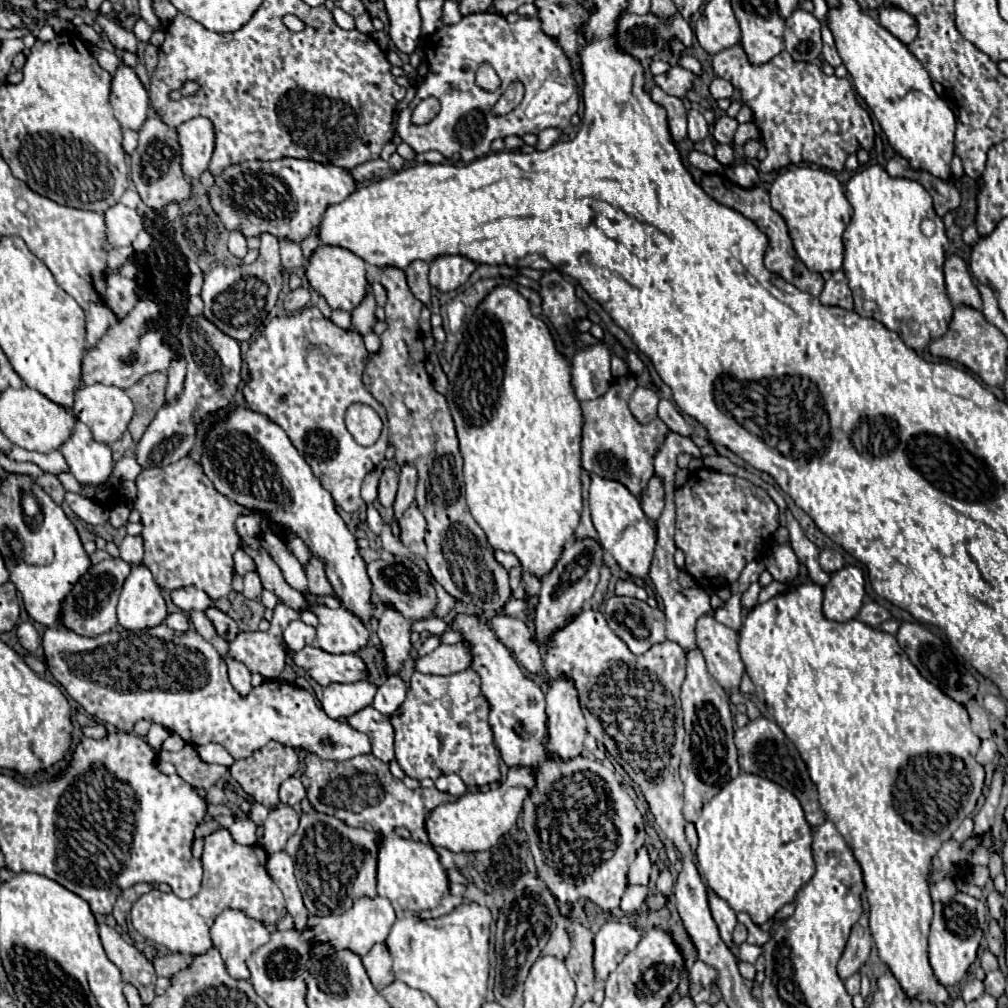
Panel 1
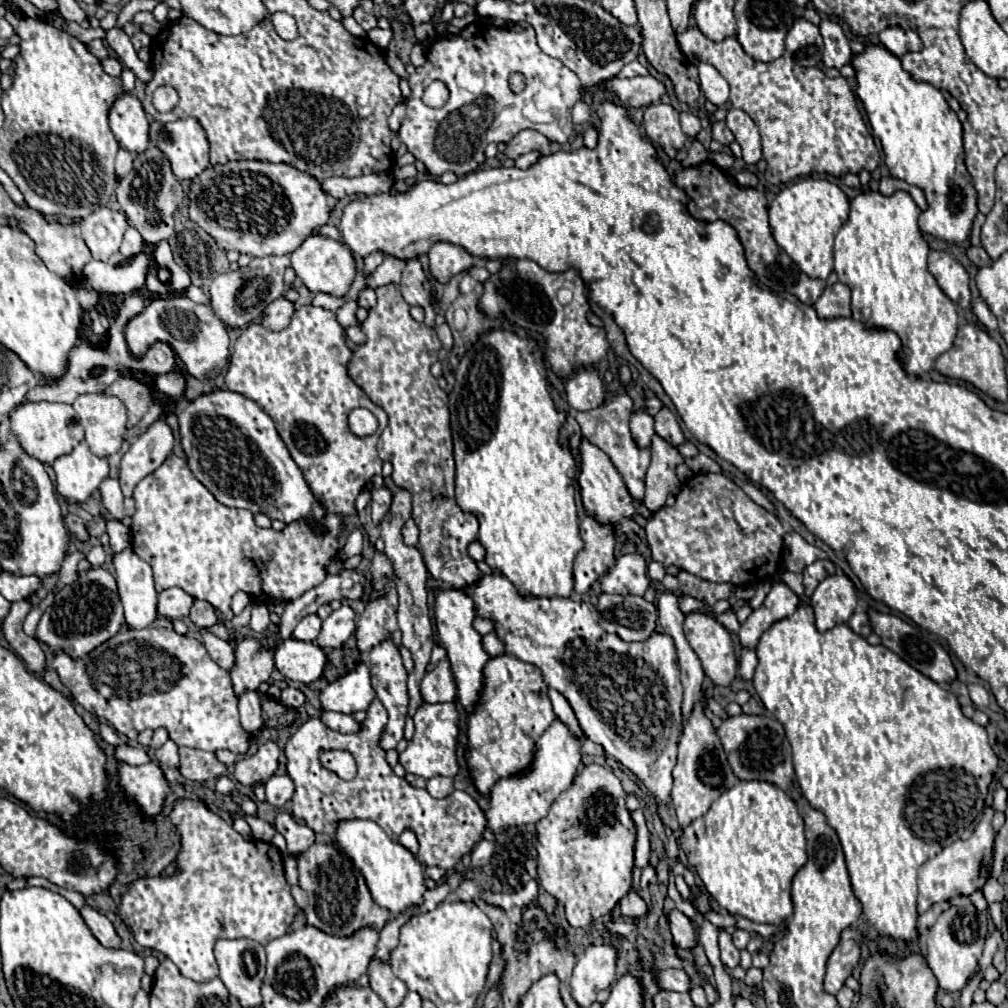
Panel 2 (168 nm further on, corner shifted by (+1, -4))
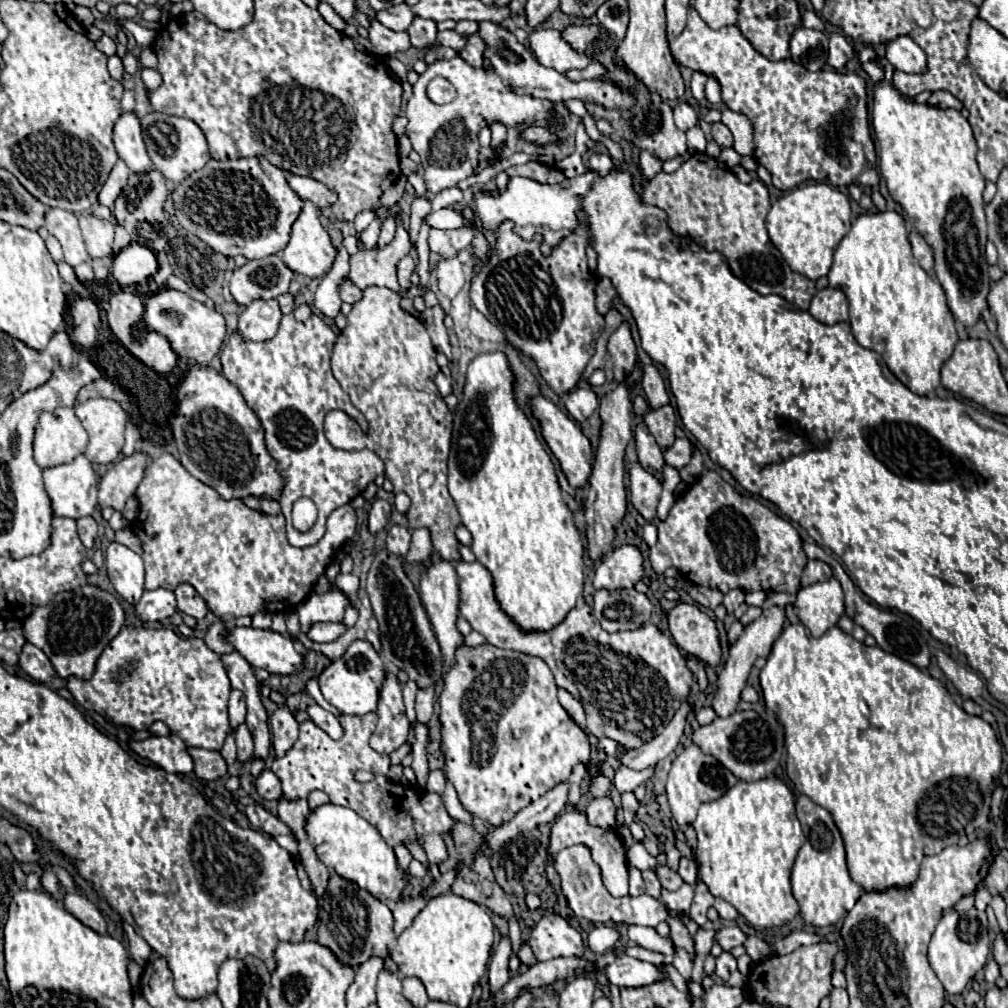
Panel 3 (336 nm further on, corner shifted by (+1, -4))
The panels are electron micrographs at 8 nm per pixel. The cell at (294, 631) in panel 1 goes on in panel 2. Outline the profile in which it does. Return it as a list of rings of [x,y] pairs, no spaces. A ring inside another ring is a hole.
[[[316,614],[306,616],[306,618],[296,626],[292,638],[294,638],[294,640],[300,640],[300,642],[314,642],[314,640],[318,638],[318,634],[320,634],[320,626],[322,626],[322,622],[320,622],[320,618],[318,618]]]

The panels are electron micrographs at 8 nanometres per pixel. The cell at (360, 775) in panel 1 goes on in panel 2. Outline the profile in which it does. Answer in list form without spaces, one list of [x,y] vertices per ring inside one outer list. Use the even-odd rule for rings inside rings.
[[[374,700],[368,708],[368,718],[362,722],[362,730],[356,734],[338,734],[330,730],[320,718],[306,720],[286,744],[286,770],[296,784],[292,798],[292,814],[304,820],[316,834],[334,836],[336,826],[344,820],[372,820],[376,822],[392,840],[404,830],[412,830],[420,842],[418,860],[424,866],[438,866],[452,870],[472,848],[482,840],[484,834],[484,812],[476,800],[454,790],[450,796],[438,800],[426,790],[410,786],[404,778],[398,778],[386,762],[386,752],[380,746],[380,738],[388,724],[388,712],[380,700]],[[320,748],[340,748],[350,750],[358,764],[358,774],[354,780],[342,780],[334,772],[322,768],[318,762]]]

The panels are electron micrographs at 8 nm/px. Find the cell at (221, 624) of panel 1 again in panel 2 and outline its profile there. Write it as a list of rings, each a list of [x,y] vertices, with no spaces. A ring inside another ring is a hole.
[[[194,600],[192,610],[190,610],[190,620],[196,626],[204,626],[204,628],[220,624],[218,616],[216,616],[216,610],[208,602],[204,602],[204,600]]]

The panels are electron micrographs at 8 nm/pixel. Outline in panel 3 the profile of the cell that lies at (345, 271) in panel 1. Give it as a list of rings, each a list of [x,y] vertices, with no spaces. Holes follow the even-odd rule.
[[[300,198],[300,200],[302,200],[302,210],[300,210],[296,222],[292,224],[290,240],[288,240],[286,248],[280,252],[280,258],[286,262],[286,266],[292,272],[308,276],[308,278],[318,278],[318,276],[324,276],[332,268],[334,256],[336,256],[336,248],[332,246],[328,232],[324,230],[324,226],[318,220],[316,204],[312,200],[308,200],[308,198]]]

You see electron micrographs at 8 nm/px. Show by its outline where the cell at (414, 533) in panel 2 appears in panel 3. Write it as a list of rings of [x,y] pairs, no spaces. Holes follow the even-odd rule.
[[[392,526],[388,530],[388,538],[386,538],[386,550],[396,554],[396,556],[406,556],[408,548],[410,548],[410,530],[404,526]]]

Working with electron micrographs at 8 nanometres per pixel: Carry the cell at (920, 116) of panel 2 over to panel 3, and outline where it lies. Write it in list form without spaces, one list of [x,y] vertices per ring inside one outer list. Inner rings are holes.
[[[886,80],[874,86],[874,107],[872,126],[876,140],[880,144],[880,174],[886,180],[888,192],[904,210],[904,216],[912,220],[914,228],[934,250],[934,274],[944,288],[948,298],[948,308],[952,316],[962,322],[966,328],[974,326],[982,312],[988,308],[988,292],[992,280],[988,276],[986,262],[986,242],[988,228],[984,216],[984,176],[978,170],[976,162],[976,140],[968,120],[958,110],[942,110],[928,104],[906,102],[900,92]]]

